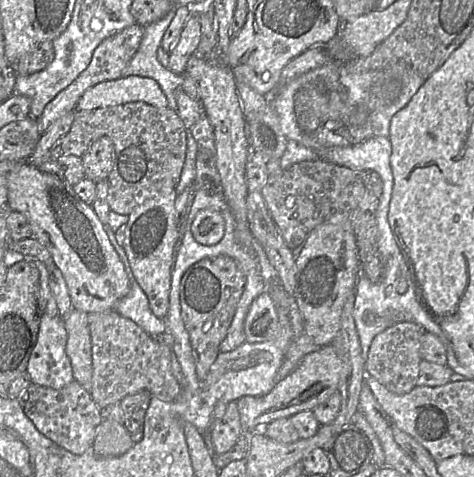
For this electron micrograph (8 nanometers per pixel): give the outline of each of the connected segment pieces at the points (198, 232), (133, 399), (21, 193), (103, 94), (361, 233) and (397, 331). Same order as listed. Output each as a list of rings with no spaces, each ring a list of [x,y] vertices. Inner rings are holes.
[[[212,209],[199,211],[192,221],[191,233],[199,244],[211,246],[219,243],[225,233],[222,212]]]
[[[141,391],[119,401],[123,412],[122,424],[135,443],[143,438],[145,416],[151,399],[152,395],[148,391]]]
[[[55,161],[33,164],[17,162],[8,175],[8,206],[22,213],[28,220],[33,236],[49,251],[53,263],[61,270],[71,298],[72,309],[87,314],[115,309],[116,303],[130,290],[130,280],[125,266],[112,244],[107,226],[96,215],[92,205],[81,200],[73,189],[59,165]]]
[[[131,75],[103,81],[90,87],[83,93],[74,111],[118,106],[130,102],[144,102],[158,108],[168,107],[166,95],[157,81]]]
[[[323,159],[305,161],[268,176],[261,195],[278,226],[286,245],[299,250],[309,234],[322,224],[342,225],[355,236],[358,278],[362,270],[372,283],[382,277],[376,226],[376,209],[382,191],[379,176],[370,170],[353,170]]]
[[[414,322],[394,324],[378,334],[371,342],[366,359],[367,376],[374,377],[389,391],[403,395],[416,387],[419,374],[421,338],[426,330]]]

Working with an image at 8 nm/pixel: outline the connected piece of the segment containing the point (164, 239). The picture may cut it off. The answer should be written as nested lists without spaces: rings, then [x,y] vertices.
[[[173,191],[137,206],[129,215],[129,220],[124,229],[123,249],[127,255],[129,266],[139,286],[147,295],[149,306],[153,314],[158,318],[164,318],[169,310],[169,295],[171,291],[171,278],[174,258],[178,248],[179,233],[177,226],[177,212],[175,200],[177,192]]]

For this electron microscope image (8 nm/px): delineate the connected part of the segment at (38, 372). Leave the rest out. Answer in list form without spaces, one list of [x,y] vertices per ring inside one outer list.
[[[42,313],[37,341],[25,374],[32,384],[61,389],[73,381],[66,343],[67,331],[63,319]]]

